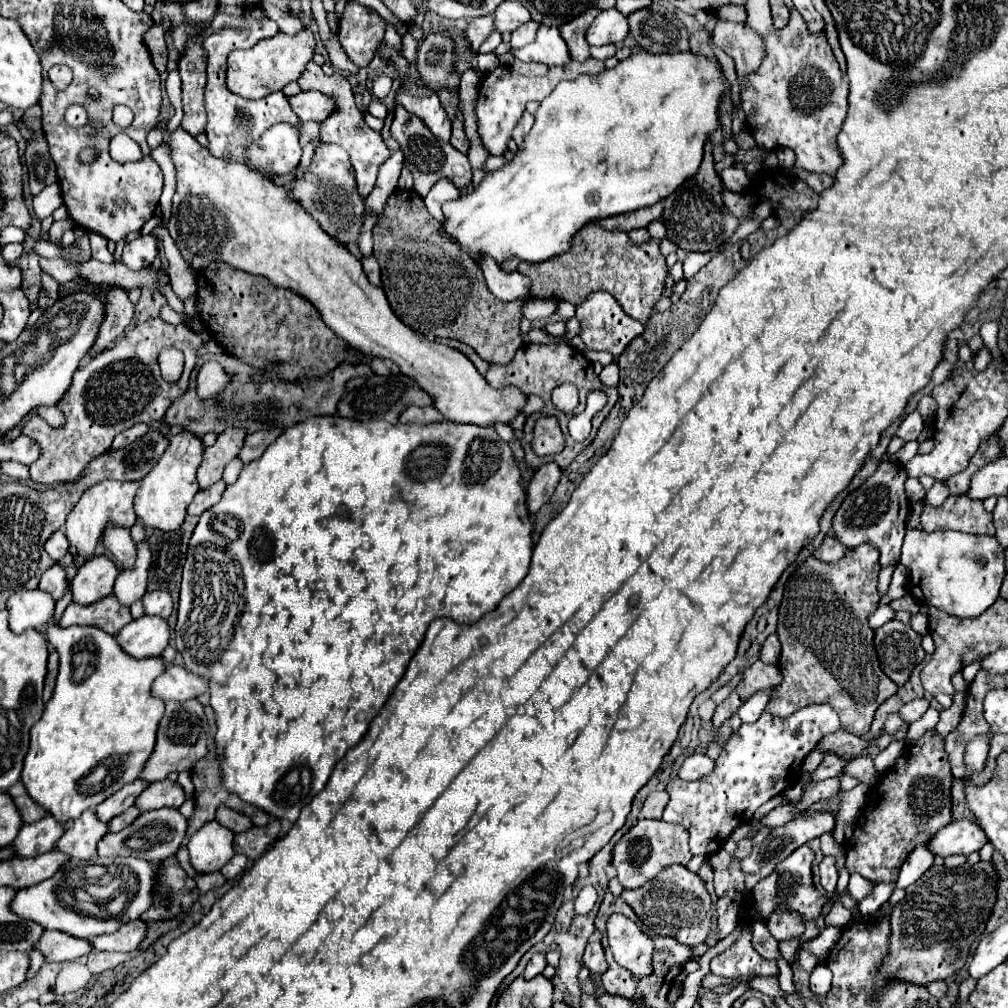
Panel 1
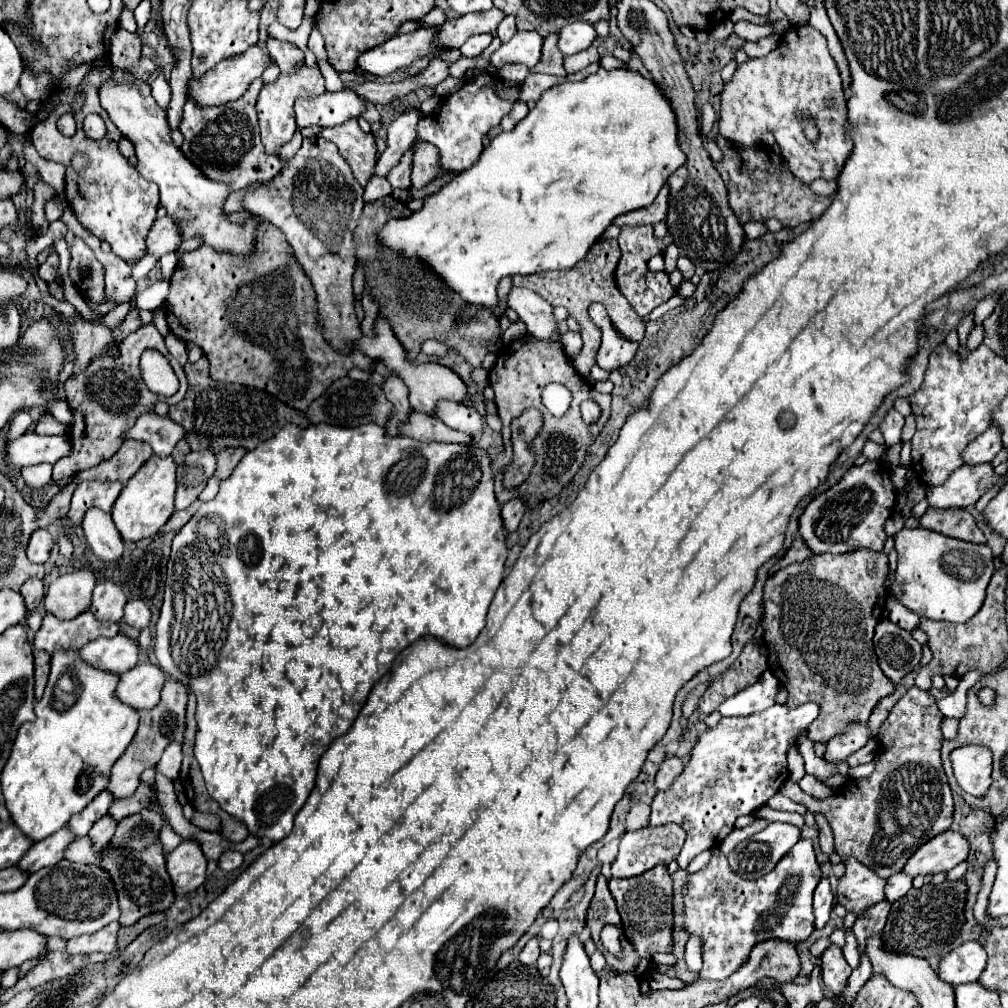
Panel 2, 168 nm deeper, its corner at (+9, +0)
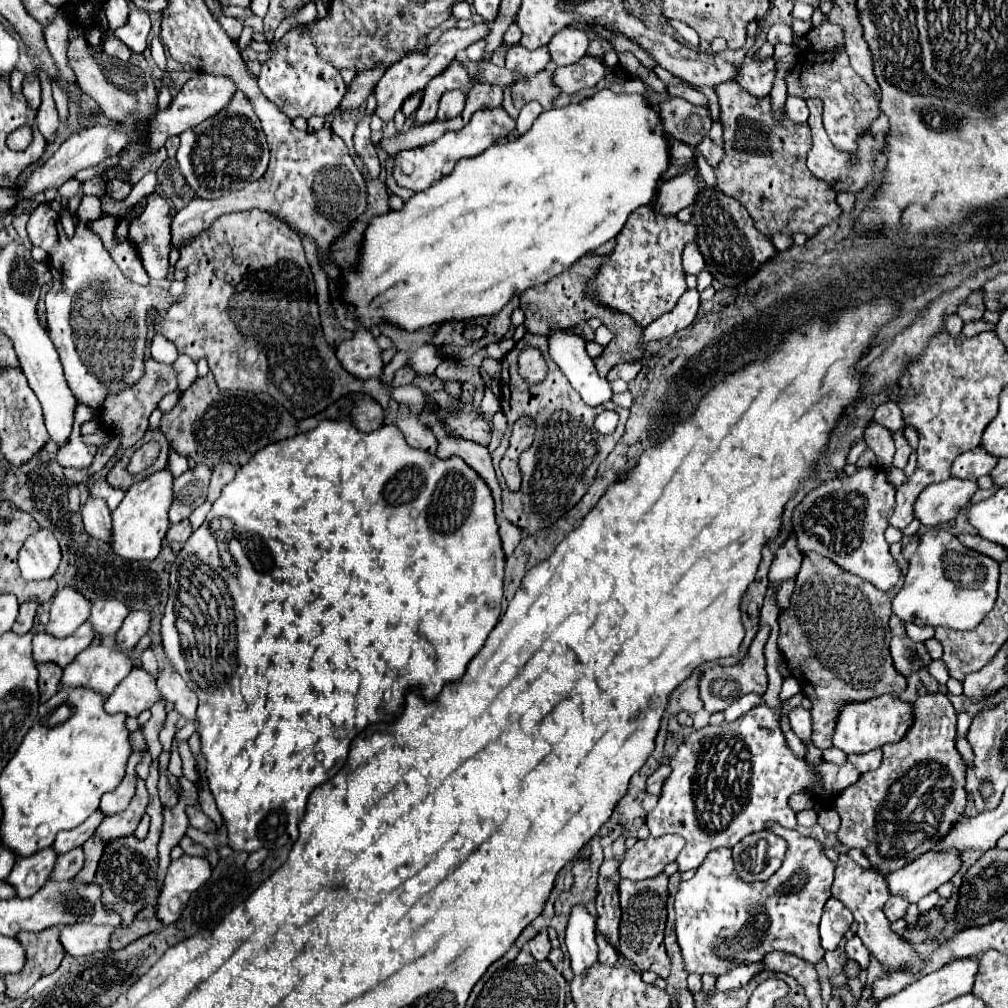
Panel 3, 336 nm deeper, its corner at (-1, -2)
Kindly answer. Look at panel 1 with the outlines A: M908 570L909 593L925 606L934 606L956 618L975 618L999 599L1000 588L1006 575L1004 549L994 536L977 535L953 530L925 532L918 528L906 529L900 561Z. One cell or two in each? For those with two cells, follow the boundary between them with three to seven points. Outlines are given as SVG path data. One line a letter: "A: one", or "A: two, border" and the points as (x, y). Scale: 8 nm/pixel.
A: one

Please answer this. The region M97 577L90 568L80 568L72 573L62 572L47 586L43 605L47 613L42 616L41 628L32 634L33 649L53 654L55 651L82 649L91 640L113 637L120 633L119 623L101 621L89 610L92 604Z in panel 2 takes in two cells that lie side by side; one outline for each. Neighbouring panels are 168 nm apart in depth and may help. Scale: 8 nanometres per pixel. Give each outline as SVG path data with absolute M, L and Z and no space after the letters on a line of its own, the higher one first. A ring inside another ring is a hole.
M90 568L60 573L46 588L43 600L45 610L60 620L76 618L90 609L96 584L96 574Z
M90 610L71 620L60 620L56 615L42 616L41 628L32 634L33 649L53 654L55 651L82 649L91 640L113 637L120 633L119 623L101 621Z

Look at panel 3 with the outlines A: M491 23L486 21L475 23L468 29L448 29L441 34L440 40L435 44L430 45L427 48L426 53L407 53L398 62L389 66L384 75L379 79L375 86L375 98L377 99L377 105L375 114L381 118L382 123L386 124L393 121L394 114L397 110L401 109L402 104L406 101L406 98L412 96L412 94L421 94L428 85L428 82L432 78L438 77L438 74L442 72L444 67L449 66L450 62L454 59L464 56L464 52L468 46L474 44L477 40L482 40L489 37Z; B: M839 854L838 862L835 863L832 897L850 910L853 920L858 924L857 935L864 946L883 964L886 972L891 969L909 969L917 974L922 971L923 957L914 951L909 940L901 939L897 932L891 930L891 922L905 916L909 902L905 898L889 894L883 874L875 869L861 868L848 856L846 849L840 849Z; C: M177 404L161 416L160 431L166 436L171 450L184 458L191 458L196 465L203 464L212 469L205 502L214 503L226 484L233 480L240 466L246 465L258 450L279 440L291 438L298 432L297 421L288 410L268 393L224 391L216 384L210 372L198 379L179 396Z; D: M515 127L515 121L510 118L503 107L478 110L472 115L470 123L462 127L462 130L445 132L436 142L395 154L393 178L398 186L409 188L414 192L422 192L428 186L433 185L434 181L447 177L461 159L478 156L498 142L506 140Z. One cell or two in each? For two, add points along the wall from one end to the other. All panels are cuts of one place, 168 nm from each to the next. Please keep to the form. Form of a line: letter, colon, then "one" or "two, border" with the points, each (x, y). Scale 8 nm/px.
A: one
B: two, border (890, 894), (882, 906), (883, 914), (890, 922)
C: two, border (239, 466), (222, 462), (212, 469)
D: one

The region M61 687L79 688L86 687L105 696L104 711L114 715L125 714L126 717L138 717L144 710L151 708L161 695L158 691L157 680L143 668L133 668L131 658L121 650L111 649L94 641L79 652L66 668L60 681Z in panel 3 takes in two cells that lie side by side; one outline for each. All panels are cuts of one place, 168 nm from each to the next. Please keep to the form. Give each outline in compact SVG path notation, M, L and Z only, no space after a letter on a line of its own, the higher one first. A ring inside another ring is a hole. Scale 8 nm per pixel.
M94 641L63 668L60 685L86 687L107 697L131 670L133 666L127 654Z
M133 668L112 693L105 697L104 711L111 715L122 713L126 717L138 717L160 698L157 680L143 668Z

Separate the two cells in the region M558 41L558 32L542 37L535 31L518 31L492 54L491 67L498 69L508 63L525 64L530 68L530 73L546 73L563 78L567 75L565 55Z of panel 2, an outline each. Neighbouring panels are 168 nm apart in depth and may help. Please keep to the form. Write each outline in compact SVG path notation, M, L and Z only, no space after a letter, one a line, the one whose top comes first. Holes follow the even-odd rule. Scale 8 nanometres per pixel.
M518 31L508 42L504 42L490 58L491 67L498 69L504 64L525 64L528 68L534 68L540 62L544 37L535 31Z
M558 32L544 37L540 62L538 62L534 68L530 69L530 73L546 73L562 78L567 75L564 67L565 55L560 50L558 41Z

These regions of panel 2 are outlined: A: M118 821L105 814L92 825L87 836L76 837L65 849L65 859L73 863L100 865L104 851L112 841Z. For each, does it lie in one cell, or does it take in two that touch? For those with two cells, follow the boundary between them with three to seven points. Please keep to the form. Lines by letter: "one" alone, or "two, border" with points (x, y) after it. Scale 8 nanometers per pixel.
A: two, border (87, 836), (91, 839), (92, 846), (96, 850), (104, 849)

